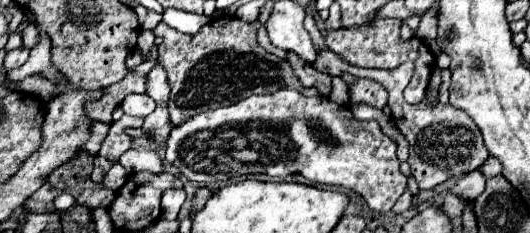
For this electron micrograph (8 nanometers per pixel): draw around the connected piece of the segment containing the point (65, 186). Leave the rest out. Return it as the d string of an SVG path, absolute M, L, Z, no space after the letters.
M82 156L68 160L66 164L58 166L50 176L48 182L58 190L58 192L70 192L76 196L78 204L90 206L90 208L108 208L116 196L116 192L106 192L102 190L100 184L94 184L90 180L92 174L92 156Z

